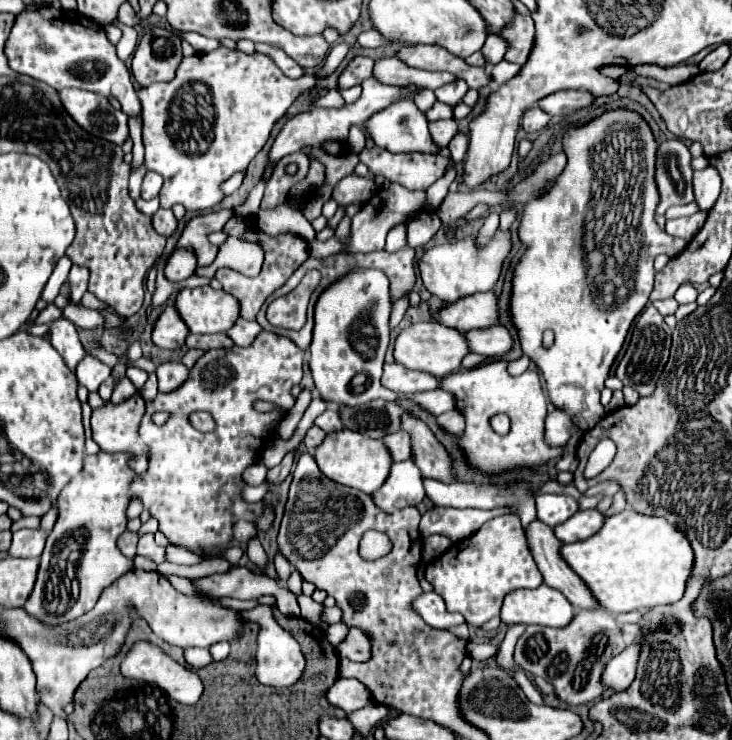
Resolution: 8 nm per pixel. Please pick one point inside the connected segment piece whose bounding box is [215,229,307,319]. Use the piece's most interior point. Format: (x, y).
(283, 254)

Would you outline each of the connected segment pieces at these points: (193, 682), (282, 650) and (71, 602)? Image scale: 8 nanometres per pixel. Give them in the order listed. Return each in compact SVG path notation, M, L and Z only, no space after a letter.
M137 641L133 645L133 649L127 653L127 657L121 663L121 673L125 677L129 677L129 679L139 679L139 681L147 681L147 683L159 685L163 691L169 693L169 697L173 697L175 701L179 701L183 705L197 703L197 699L203 693L203 683L201 683L199 675L195 675L195 671L191 671L191 669L175 663L157 645L151 645L151 643L145 643L145 641Z
M269 607L241 610L240 613L244 619L257 621L261 625L259 649L257 649L257 679L263 685L271 685L271 687L289 687L289 685L293 685L302 676L306 664L305 657L299 649L299 645L297 645L297 641L293 637L289 637L289 633L281 625L277 625L277 621L273 619L273 613L269 611Z
M129 453L87 455L83 469L61 491L59 519L49 533L35 589L25 611L49 627L69 623L91 611L105 587L133 569L133 561L117 549L119 535L127 529L127 505L135 471L127 465Z

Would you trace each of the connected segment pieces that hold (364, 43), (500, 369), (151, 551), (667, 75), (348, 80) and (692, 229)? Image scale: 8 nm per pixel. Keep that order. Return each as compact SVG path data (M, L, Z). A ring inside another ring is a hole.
M369 29L369 31L363 31L359 37L357 37L357 43L359 47L365 47L365 49L375 49L375 47L381 47L385 45L385 37L381 37L381 33L377 33L377 29Z
M491 361L471 371L451 373L451 377L443 379L441 389L455 395L457 409L465 415L467 427L461 435L459 445L465 451L469 463L477 469L485 473L499 473L515 467L539 467L543 465L543 461L551 461L553 457L563 453L563 449L549 447L543 439L547 397L543 393L537 371L527 369L523 375L511 377L507 373L505 361ZM497 413L507 413L511 419L511 431L507 435L495 433L489 425L489 419Z
M143 535L139 539L137 553L141 553L141 557L147 557L147 559L151 559L151 561L157 563L157 551L159 551L159 545L155 545L153 535Z
M643 64L633 67L633 71L641 77L641 75L647 75L647 77L653 77L657 81L663 81L667 85L679 85L679 83L685 83L689 81L691 77L695 77L699 73L699 67L695 65L675 65L675 67L659 67L656 65Z
M355 57L349 67L341 73L339 77L339 87L341 89L349 89L353 85L361 85L361 81L373 77L373 65L375 61L373 59L367 59L367 57Z
M697 211L695 215L691 217L681 217L681 219L669 219L665 223L665 231L673 237L681 237L681 239L687 239L691 241L691 237L695 237L699 233L699 229L703 227L707 219L707 213L701 213Z

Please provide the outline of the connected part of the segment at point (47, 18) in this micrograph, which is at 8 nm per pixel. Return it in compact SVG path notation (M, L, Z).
M37 9L37 11L25 11L25 13L17 15L17 21L11 29L11 35L9 35L9 41L5 47L5 55L9 59L9 67L17 73L23 73L37 81L43 81L57 91L61 91L65 87L79 87L79 89L93 91L93 93L99 93L105 97L117 97L121 101L121 107L127 113L127 117L141 117L139 97L131 85L131 75L129 75L125 63L115 53L115 45L109 43L105 29L101 25L83 17L77 11Z

